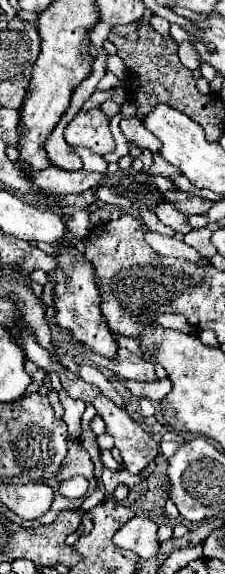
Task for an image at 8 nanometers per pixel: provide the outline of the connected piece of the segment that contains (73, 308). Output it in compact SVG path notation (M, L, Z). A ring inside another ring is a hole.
M74 247L58 249L56 261L58 261L60 269L54 271L52 279L56 281L54 293L56 293L56 309L58 309L56 321L58 321L58 325L72 331L72 335L78 341L88 345L98 355L114 359L118 343L114 341L112 333L110 333L110 329L108 329L108 325L100 313L100 293L98 293L96 283L94 283L92 265L82 255L78 255L78 251Z

